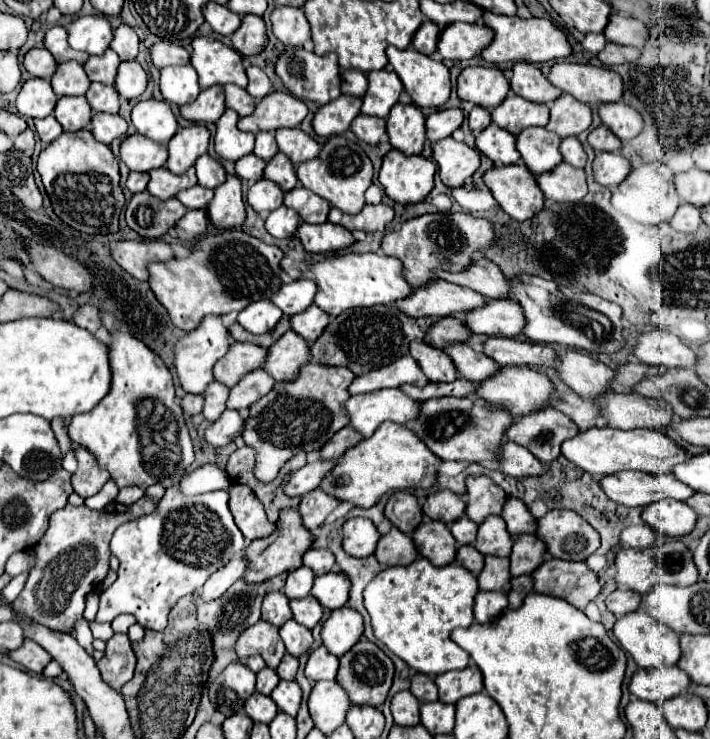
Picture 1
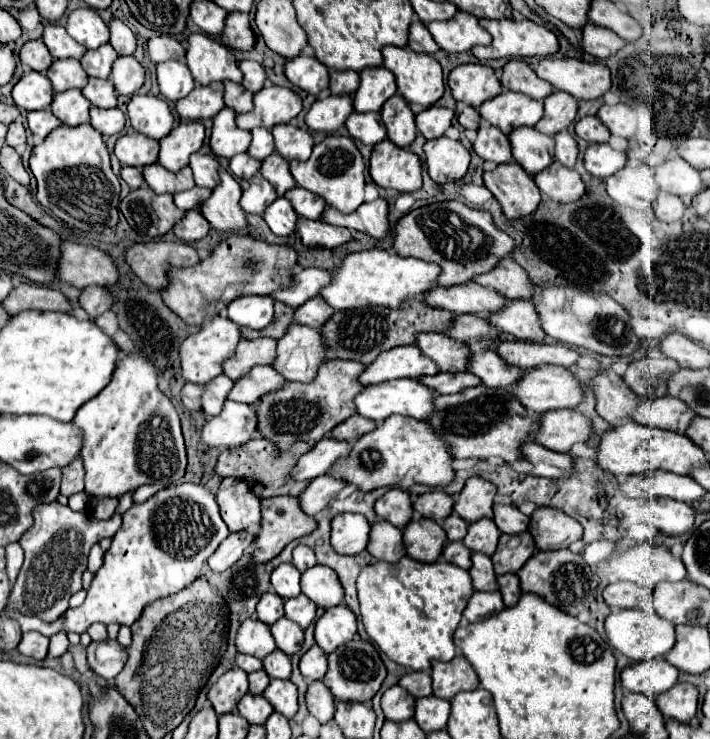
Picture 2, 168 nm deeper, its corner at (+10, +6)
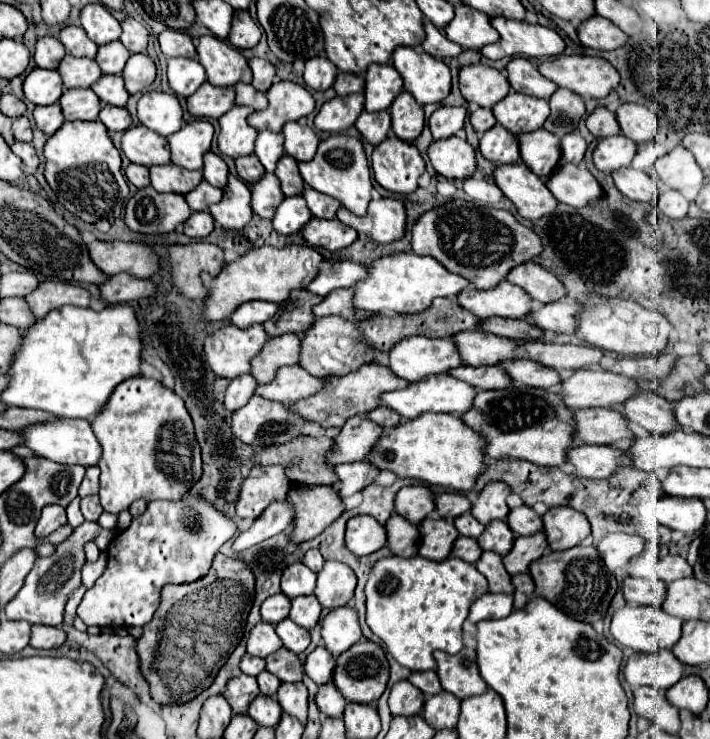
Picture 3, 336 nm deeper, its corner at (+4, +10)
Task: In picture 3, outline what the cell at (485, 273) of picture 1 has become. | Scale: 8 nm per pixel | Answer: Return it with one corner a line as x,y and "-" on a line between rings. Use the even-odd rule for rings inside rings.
527,262
527,264
521,264
519,268
513,268
507,280
521,286
539,304
557,302
563,296
567,296
563,282
535,262

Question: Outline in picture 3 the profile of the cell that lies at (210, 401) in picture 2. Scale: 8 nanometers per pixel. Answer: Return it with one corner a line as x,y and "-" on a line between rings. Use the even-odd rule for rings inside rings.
243,374
243,376
237,376
231,380
231,386
227,388
225,392
225,406
235,412
239,410
241,406
245,406
251,396
255,396
255,388
257,388
257,380
251,376
251,374

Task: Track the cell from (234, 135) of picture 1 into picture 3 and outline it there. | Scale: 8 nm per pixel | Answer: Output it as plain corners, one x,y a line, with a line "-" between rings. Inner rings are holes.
233,106
227,114
219,118
219,138
217,146
219,152
231,158
247,156
253,154
255,140
257,140
257,130
247,124
247,116
253,112
253,108
247,106

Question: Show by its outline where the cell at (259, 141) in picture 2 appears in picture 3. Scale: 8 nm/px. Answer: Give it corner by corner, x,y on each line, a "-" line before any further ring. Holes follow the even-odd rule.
269,130
259,132
257,144
255,144
255,154
261,160
261,164
265,166
265,170
273,172
277,160
285,154
285,150
283,150
283,136
275,134
275,132
269,132

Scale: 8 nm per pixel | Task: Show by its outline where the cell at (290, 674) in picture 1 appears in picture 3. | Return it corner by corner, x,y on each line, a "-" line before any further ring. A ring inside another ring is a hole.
281,648
275,654
269,654
265,660
267,660
267,670
275,674
281,682
301,682
303,664
297,658
297,654
289,652
287,648

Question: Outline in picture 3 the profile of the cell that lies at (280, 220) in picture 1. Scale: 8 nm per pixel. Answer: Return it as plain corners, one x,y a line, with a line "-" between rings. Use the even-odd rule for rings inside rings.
291,196
279,204
279,208
273,216
273,228
279,234
287,236
287,234
299,232
309,220
311,220
311,212
307,210
305,198
303,196

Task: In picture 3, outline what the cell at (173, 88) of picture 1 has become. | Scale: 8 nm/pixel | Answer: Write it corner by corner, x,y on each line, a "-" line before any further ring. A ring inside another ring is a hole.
169,58
169,86
177,96
191,96
207,80
205,68
193,58

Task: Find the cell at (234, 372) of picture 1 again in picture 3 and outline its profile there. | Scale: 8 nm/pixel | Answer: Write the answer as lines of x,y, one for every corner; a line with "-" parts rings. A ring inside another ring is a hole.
283,334
267,340
267,348
253,360
251,374
259,378
259,384
269,384
277,370
287,364
297,364
301,352
301,340
295,334

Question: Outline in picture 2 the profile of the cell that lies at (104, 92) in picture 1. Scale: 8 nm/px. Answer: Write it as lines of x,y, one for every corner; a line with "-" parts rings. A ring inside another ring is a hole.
89,78
87,86
81,92
97,108
113,108
113,106
117,106
117,96
115,96
111,80

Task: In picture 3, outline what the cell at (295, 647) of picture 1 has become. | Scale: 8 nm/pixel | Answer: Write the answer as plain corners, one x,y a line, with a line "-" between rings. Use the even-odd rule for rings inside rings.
285,618
283,622
279,622
277,626
277,634
283,640
283,646
295,654
301,654
307,646
309,646
309,630
299,628
293,620

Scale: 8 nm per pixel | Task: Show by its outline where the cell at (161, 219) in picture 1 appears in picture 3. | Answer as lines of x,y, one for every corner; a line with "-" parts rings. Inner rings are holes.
153,186
137,190
125,206
123,222
139,234
173,232
191,216
191,210
181,194
159,194

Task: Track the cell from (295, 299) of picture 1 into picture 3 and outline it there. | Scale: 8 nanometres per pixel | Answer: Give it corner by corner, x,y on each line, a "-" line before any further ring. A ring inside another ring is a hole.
325,262
317,274
317,278
307,286
309,292
319,296
327,296
331,290
337,288
351,288
359,280
367,278
367,266
357,262

